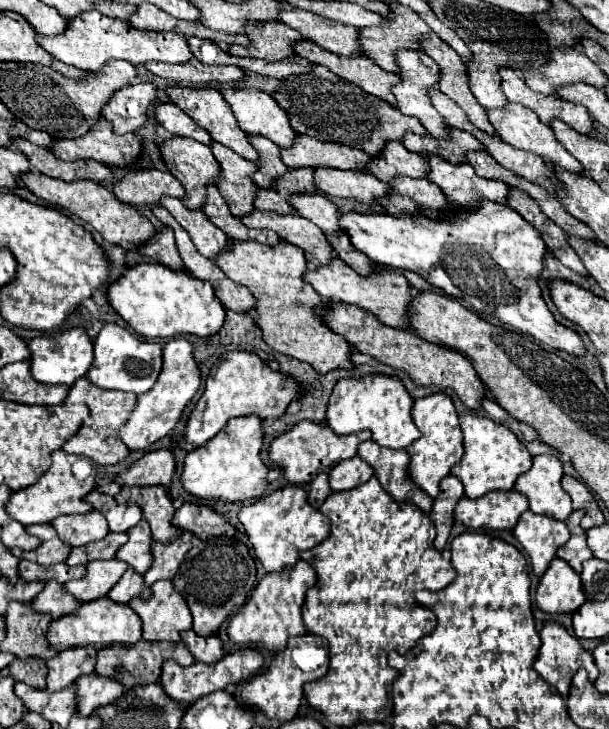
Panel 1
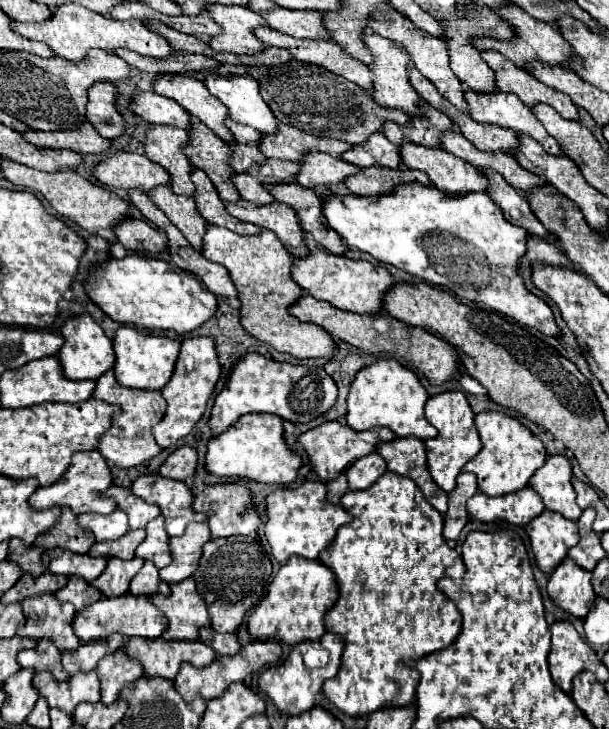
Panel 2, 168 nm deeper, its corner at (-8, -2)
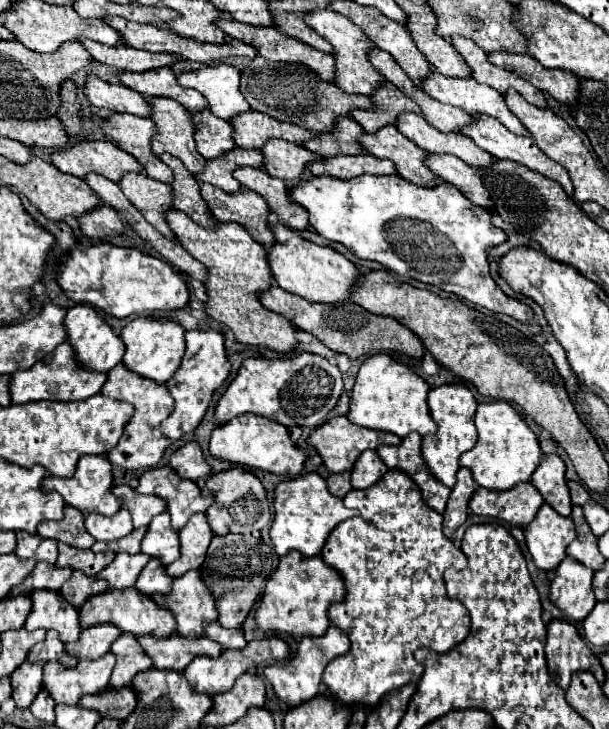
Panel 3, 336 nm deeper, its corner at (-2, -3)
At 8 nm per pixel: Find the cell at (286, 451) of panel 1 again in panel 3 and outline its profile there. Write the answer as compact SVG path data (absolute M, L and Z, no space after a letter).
M333 417L315 429L307 443L317 449L325 469L337 475L351 471L363 451L379 447L379 431L353 425L347 417Z

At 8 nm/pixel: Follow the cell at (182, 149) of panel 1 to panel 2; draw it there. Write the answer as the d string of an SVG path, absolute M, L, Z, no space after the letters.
M149 124L145 130L145 156L159 166L163 166L171 176L171 188L175 194L193 196L195 186L189 180L191 164L189 158L183 154L183 146L187 144L187 132L175 126L159 126Z

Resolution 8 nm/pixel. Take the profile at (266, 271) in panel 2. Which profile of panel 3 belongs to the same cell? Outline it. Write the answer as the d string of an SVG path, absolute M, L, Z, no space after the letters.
M169 211L167 221L173 233L177 233L179 243L209 269L209 279L205 283L209 295L207 313L215 321L227 325L239 343L269 347L277 353L291 353L297 345L297 327L285 317L265 309L259 301L259 295L273 285L273 273L263 245L237 223L219 223L217 231L207 231L181 211Z

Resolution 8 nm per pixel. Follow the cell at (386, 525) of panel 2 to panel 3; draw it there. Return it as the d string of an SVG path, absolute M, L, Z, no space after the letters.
M391 469L375 485L361 491L351 489L343 501L347 507L357 509L357 517L339 523L333 529L321 551L321 557L329 567L339 571L345 581L347 595L341 603L333 603L329 607L329 621L347 631L351 649L327 665L323 683L343 705L351 707L357 703L365 707L377 707L387 693L419 679L421 665L413 657L417 649L427 647L431 651L445 653L467 637L469 613L459 601L447 597L443 581L445 569L463 569L467 559L443 535L443 517L425 505L417 485L403 471Z

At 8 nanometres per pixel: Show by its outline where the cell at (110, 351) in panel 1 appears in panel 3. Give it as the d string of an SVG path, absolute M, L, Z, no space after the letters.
M133 319L121 331L121 339L125 343L123 365L129 371L137 373L139 377L151 379L155 383L165 383L181 363L181 357L185 351L183 333L185 331L179 323L173 323L167 319Z

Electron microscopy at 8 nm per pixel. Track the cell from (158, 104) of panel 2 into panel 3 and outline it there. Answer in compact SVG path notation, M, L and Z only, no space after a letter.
M87 77L85 93L93 105L115 113L131 113L139 117L151 117L153 113L147 97L119 83L107 83L97 77Z

